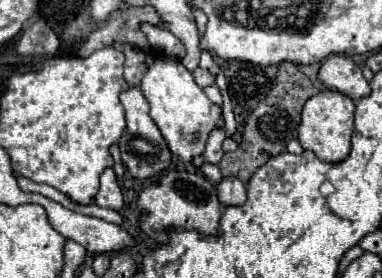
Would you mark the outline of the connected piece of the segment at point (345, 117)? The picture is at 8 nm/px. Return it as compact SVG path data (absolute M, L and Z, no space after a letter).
M324 89L310 97L302 107L302 121L298 127L298 141L304 149L316 153L318 159L336 163L348 157L350 137L354 133L354 101L338 91Z

